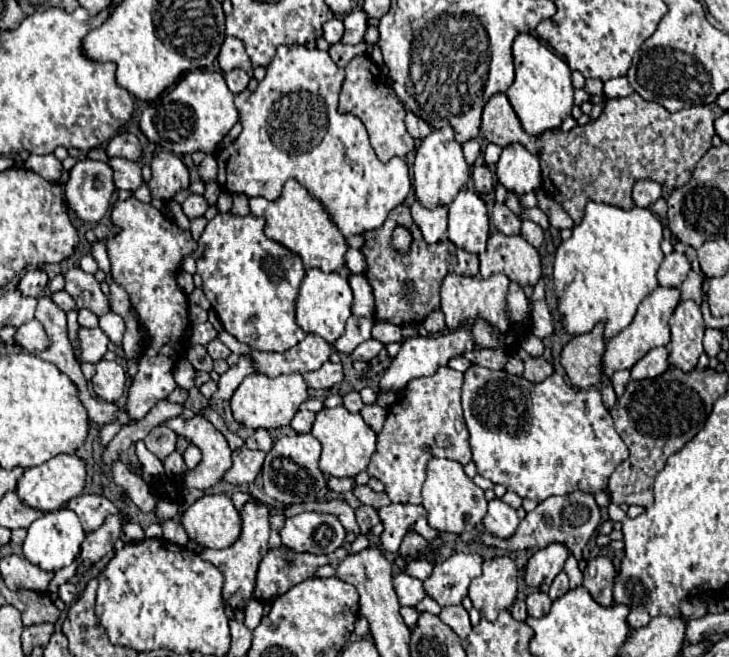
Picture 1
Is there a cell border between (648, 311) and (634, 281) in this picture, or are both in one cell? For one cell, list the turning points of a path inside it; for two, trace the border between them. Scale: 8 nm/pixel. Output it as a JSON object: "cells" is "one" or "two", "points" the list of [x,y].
{"cells":"two","points":[[607,340],[615,337],[622,329],[630,325],[640,303],[659,286]]}

